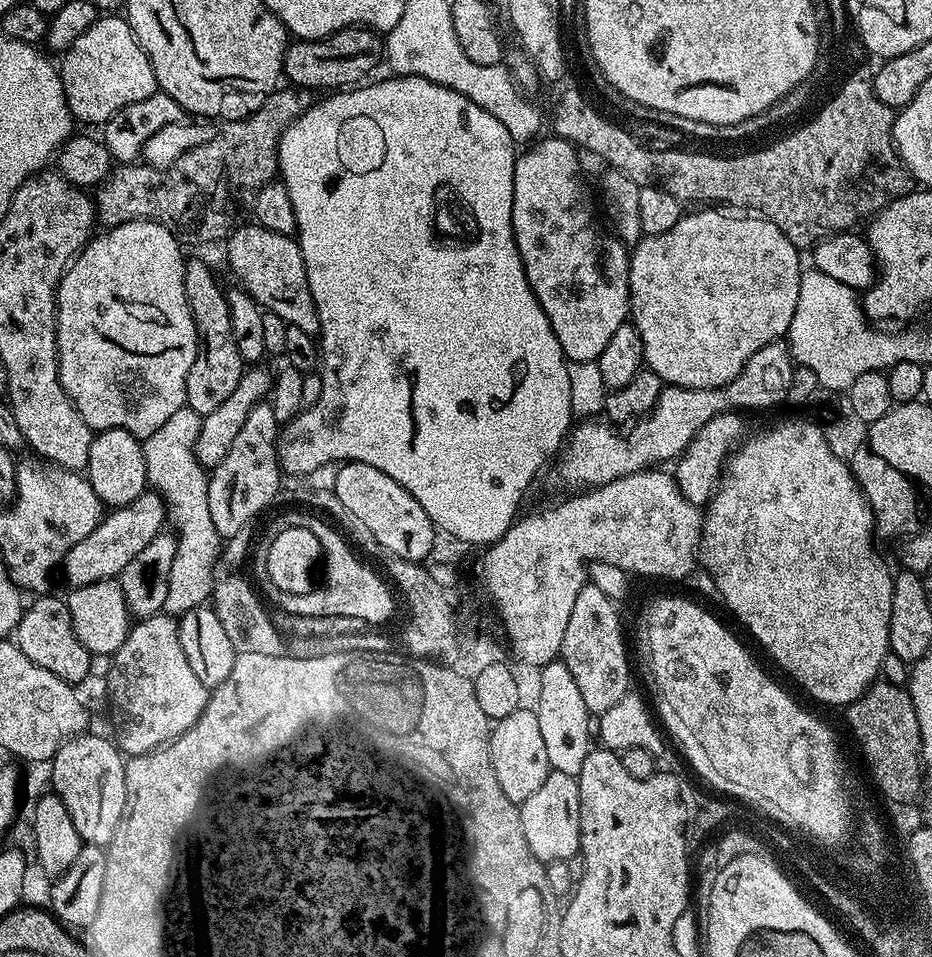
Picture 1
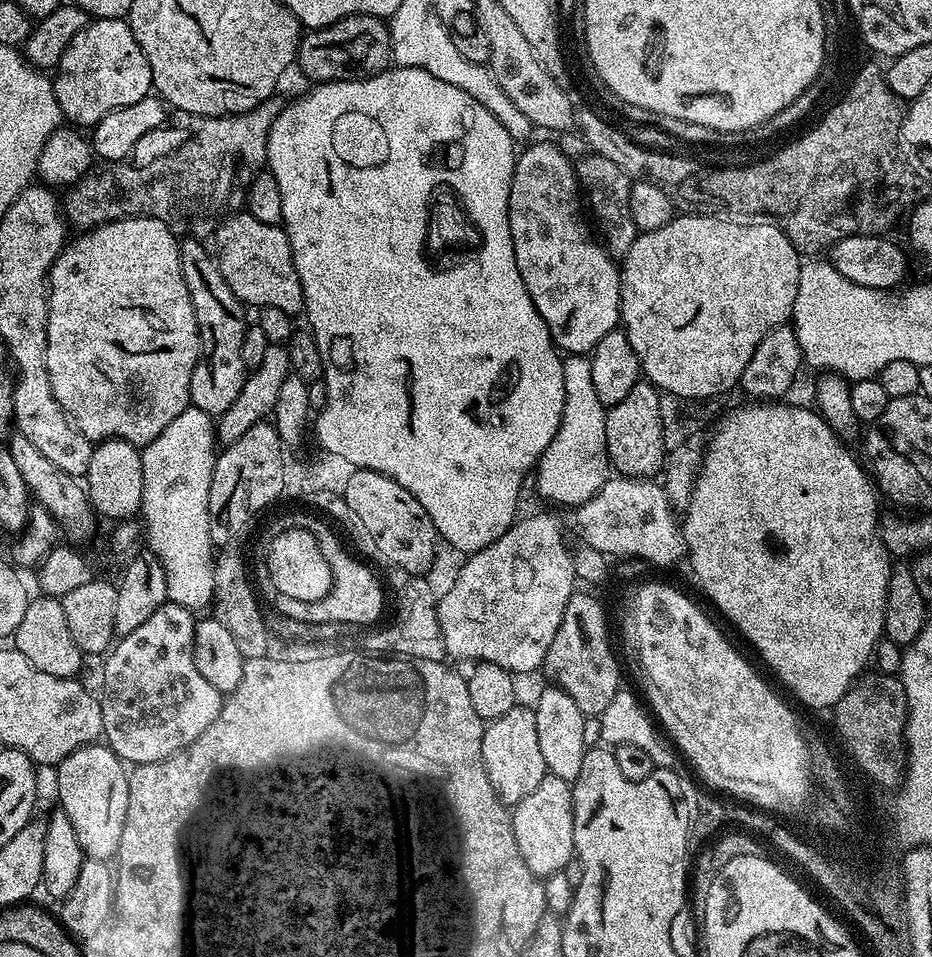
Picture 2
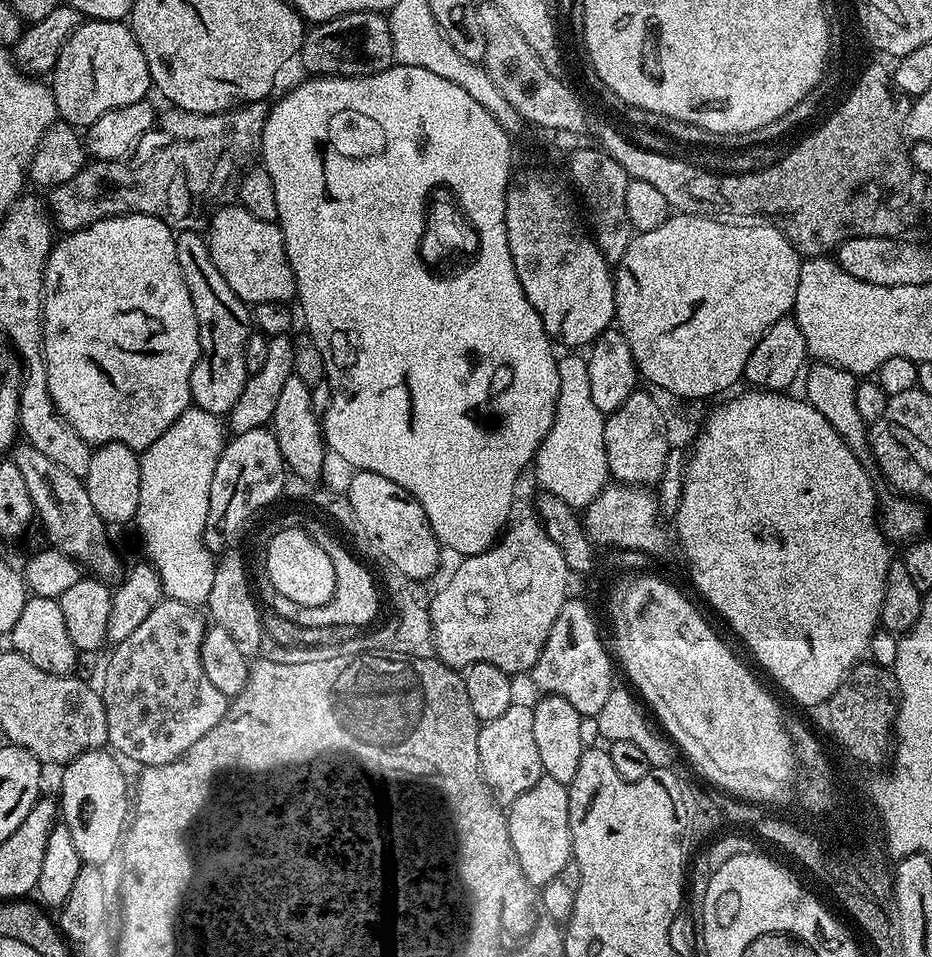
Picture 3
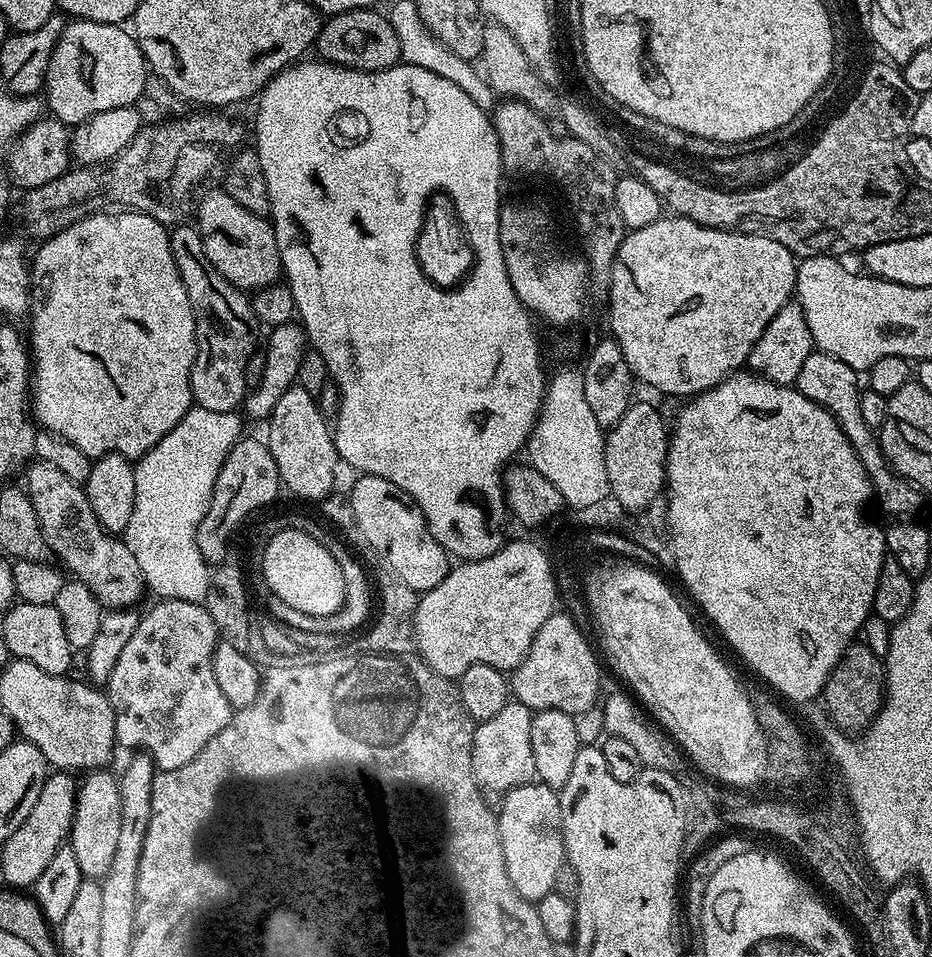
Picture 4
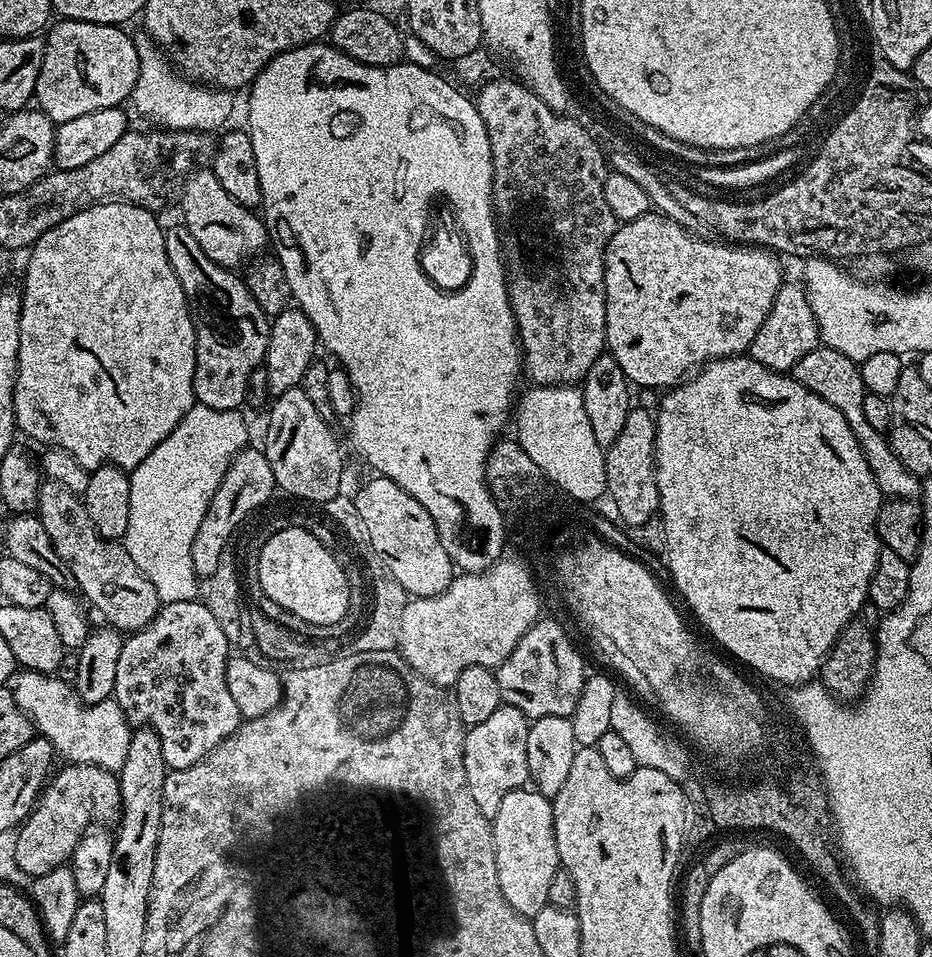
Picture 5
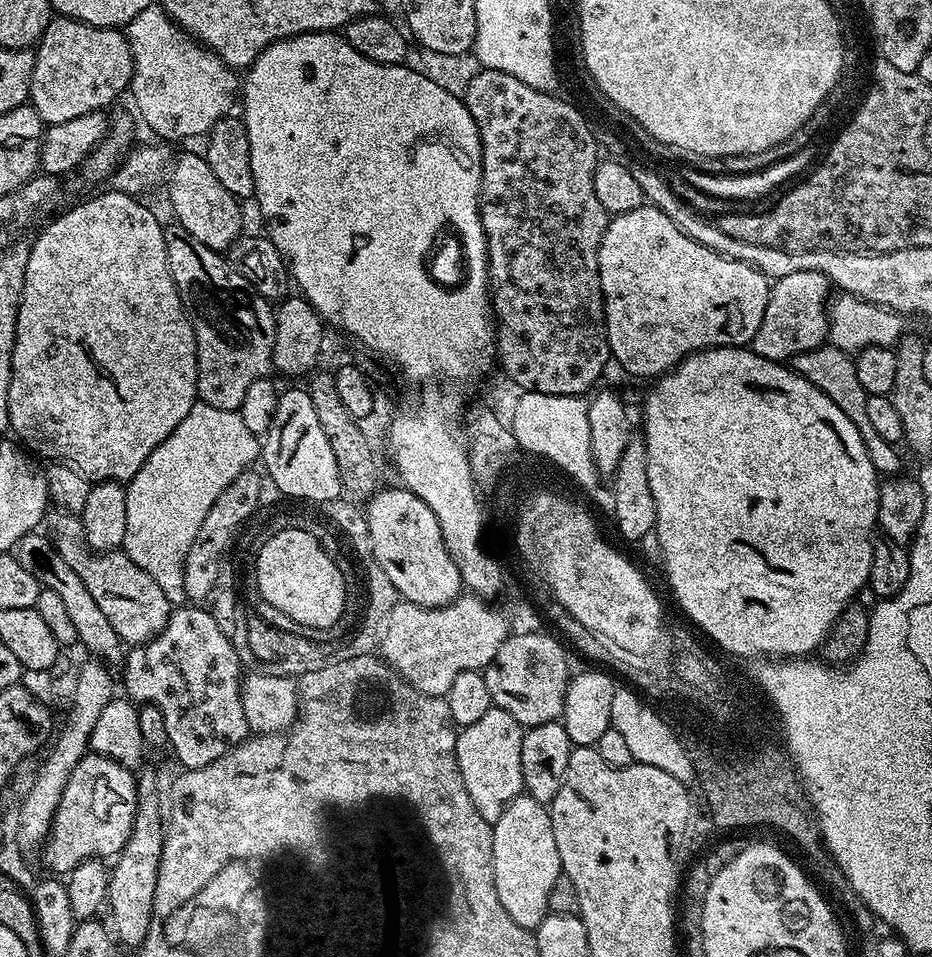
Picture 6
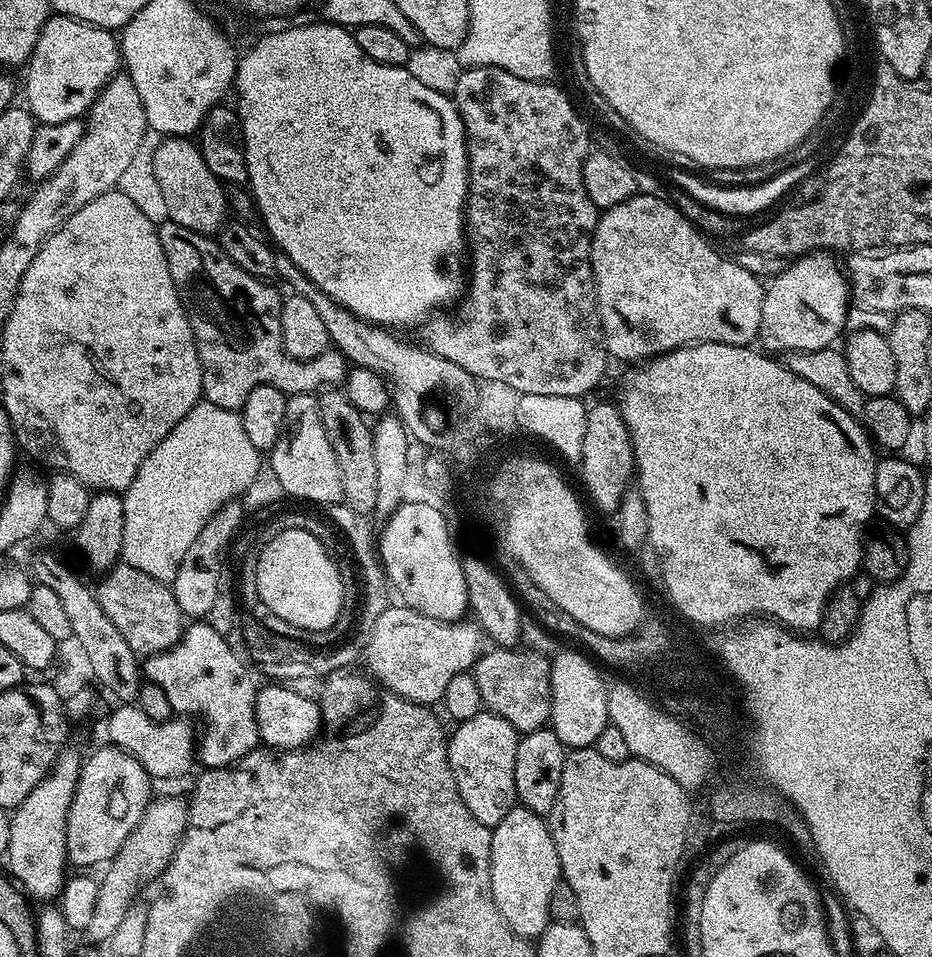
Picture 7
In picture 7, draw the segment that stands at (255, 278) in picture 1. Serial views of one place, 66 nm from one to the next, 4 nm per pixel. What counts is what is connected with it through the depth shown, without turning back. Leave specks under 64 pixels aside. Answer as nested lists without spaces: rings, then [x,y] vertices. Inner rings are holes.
[[[169,136],[159,141],[161,144],[152,152],[152,176],[156,179],[156,188],[164,199],[167,219],[178,226],[186,226],[186,230],[194,230],[205,234],[219,233],[225,223],[230,209],[225,185],[214,174],[210,174],[210,166],[206,166],[206,158],[202,158],[199,147],[191,139],[183,136]]]

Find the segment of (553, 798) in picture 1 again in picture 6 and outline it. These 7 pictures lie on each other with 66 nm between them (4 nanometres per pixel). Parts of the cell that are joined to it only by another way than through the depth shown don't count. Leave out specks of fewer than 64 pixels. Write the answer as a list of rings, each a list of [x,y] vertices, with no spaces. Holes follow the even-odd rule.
[[[527,794],[515,796],[506,806],[502,818],[492,825],[492,869],[502,910],[506,910],[518,926],[535,930],[549,913],[550,889],[562,869],[549,809],[534,797]]]

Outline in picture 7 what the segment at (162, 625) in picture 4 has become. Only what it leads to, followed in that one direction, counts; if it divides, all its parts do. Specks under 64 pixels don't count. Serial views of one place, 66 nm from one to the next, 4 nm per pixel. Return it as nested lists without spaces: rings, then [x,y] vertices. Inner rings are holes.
[[[204,620],[189,623],[180,640],[174,647],[164,652],[147,657],[142,664],[145,679],[162,687],[169,699],[173,713],[180,716],[198,716],[204,718],[204,728],[200,730],[197,741],[197,759],[203,767],[227,768],[236,764],[259,747],[260,735],[256,720],[256,694],[258,684],[255,684],[249,665],[235,657],[225,636],[222,636]]]

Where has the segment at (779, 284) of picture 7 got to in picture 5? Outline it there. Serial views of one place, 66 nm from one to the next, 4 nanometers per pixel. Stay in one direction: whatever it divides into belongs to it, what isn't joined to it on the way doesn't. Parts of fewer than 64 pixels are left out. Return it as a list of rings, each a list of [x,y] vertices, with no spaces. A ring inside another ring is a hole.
[[[803,283],[781,284],[774,298],[774,306],[770,306],[770,314],[766,314],[758,334],[754,334],[754,342],[750,349],[752,359],[762,362],[762,366],[775,372],[787,373],[798,362],[798,358],[810,354],[810,350],[821,347],[821,344],[818,322],[810,310]]]

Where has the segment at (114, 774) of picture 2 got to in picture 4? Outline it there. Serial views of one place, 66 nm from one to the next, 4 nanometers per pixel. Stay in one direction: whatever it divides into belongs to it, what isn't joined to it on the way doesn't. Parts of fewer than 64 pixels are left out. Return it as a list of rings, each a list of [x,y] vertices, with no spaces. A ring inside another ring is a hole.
[[[92,770],[78,788],[76,813],[72,819],[70,846],[74,850],[74,858],[78,858],[78,870],[82,870],[85,878],[100,880],[110,870],[110,862],[114,859],[114,850],[118,847],[118,830],[120,829],[120,782],[108,770]]]

